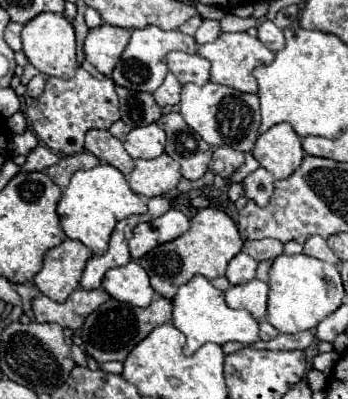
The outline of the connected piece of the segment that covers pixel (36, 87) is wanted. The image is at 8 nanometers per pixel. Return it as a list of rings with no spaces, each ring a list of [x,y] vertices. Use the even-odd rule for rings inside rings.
[[[37,75],[37,77],[33,77],[31,81],[29,81],[29,85],[27,85],[27,95],[29,97],[39,97],[41,93],[43,93],[43,87],[45,87],[45,75]]]

